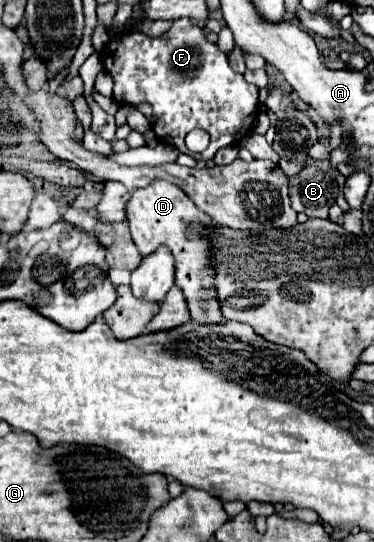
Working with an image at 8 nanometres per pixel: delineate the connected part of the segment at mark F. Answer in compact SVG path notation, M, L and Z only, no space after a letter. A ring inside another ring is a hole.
M189 18L173 20L171 28L159 38L149 38L137 30L117 34L99 52L99 58L115 82L113 100L117 104L149 102L153 106L153 132L157 140L175 146L195 160L211 160L217 150L239 146L253 132L259 112L259 88L245 82L229 66L227 54L207 42L203 30ZM193 128L203 128L211 136L211 144L201 154L185 146L185 136Z

